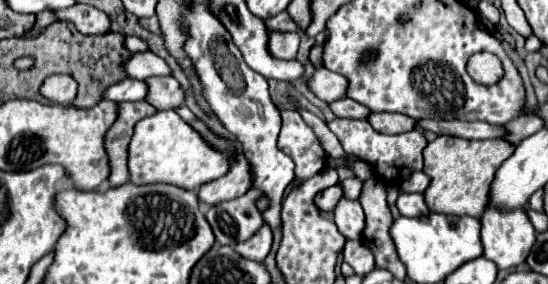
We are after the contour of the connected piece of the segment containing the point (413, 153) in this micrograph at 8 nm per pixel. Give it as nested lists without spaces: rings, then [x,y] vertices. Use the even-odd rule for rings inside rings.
[[[334,119],[328,123],[328,127],[340,139],[346,153],[354,153],[374,165],[372,169],[382,183],[402,183],[412,171],[422,169],[422,149],[426,147],[426,139],[420,129],[400,135],[384,135],[374,131],[366,119]]]

